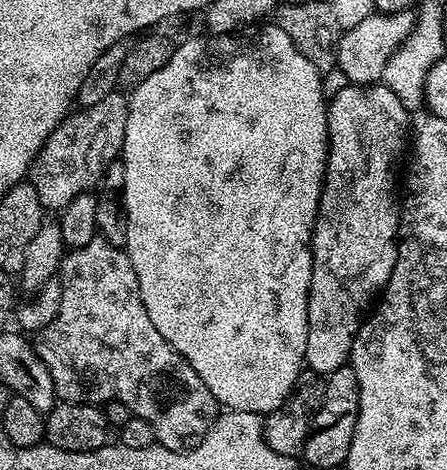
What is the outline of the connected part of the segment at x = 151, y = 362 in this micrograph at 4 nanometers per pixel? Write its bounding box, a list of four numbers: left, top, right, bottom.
[33,238,220,452]

